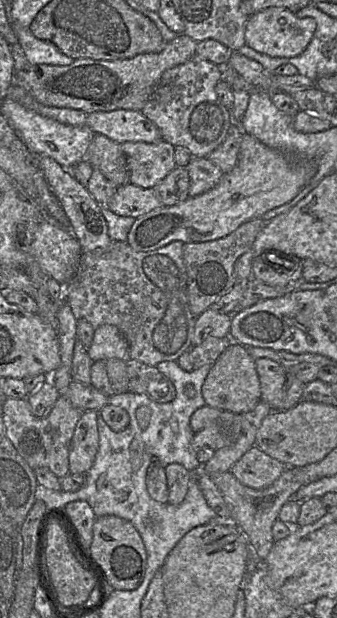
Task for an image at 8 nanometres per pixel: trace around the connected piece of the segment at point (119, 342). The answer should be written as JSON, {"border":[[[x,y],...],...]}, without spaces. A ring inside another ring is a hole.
{"border":[[[103,324],[94,330],[93,342],[87,349],[88,356],[93,361],[127,360],[128,351],[129,344],[123,333],[109,324]]]}

